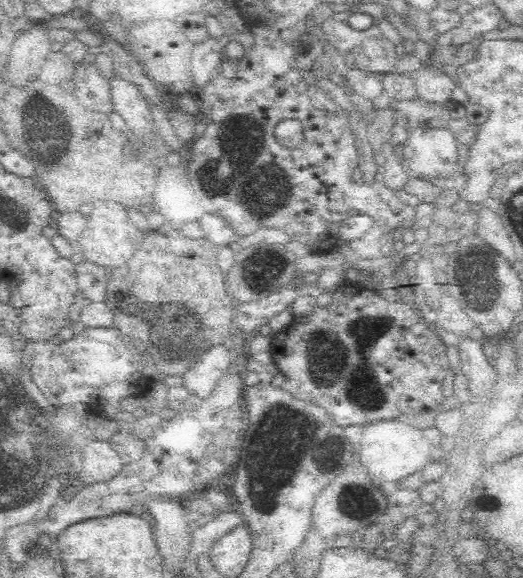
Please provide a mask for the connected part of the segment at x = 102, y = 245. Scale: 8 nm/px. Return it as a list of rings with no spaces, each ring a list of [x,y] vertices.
[[[99,201],[91,209],[91,215],[87,217],[87,229],[83,229],[79,239],[75,241],[79,241],[81,245],[85,262],[94,263],[99,267],[119,267],[121,263],[131,259],[141,239],[143,239],[143,233],[131,223],[127,209],[123,209],[119,203],[113,203],[113,201]]]

